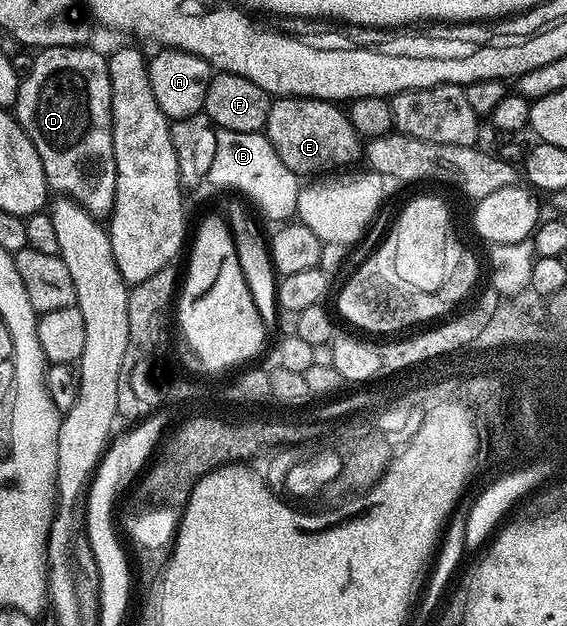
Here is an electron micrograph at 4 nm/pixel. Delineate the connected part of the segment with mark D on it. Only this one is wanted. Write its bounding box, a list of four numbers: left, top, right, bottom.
[16,46,116,218]

